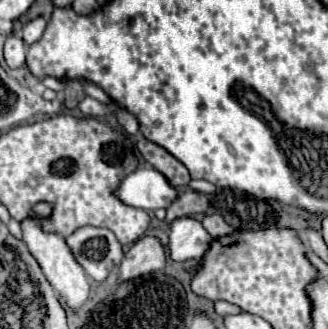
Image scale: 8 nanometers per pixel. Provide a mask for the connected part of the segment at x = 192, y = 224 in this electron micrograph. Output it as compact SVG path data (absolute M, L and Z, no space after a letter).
M180 217L172 221L170 229L170 255L174 261L202 259L214 241L202 223L194 217Z

